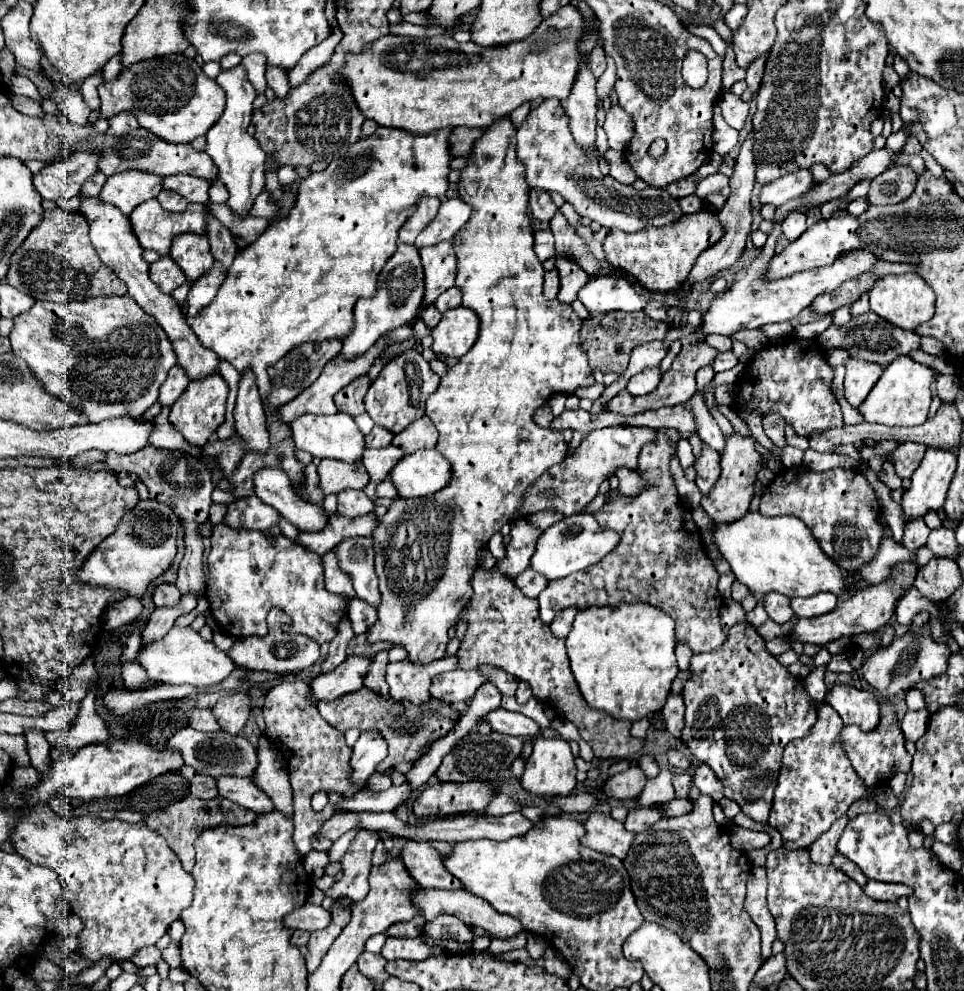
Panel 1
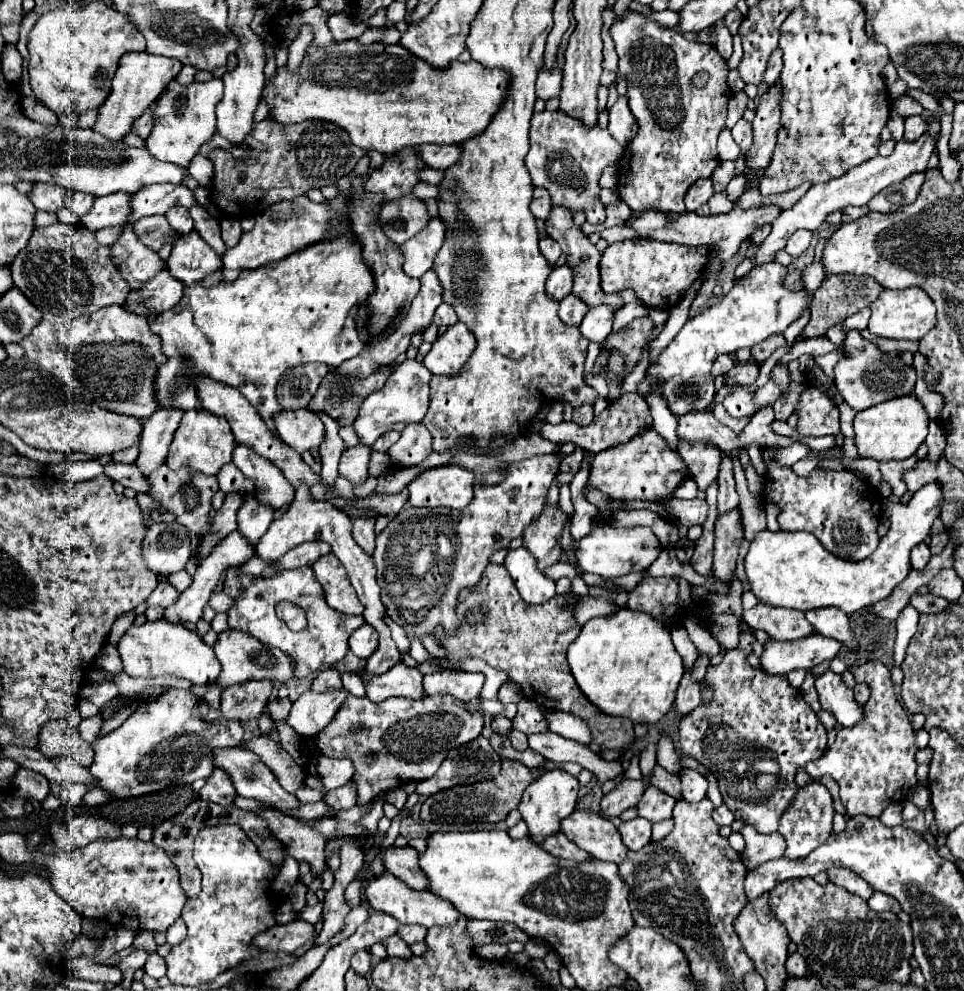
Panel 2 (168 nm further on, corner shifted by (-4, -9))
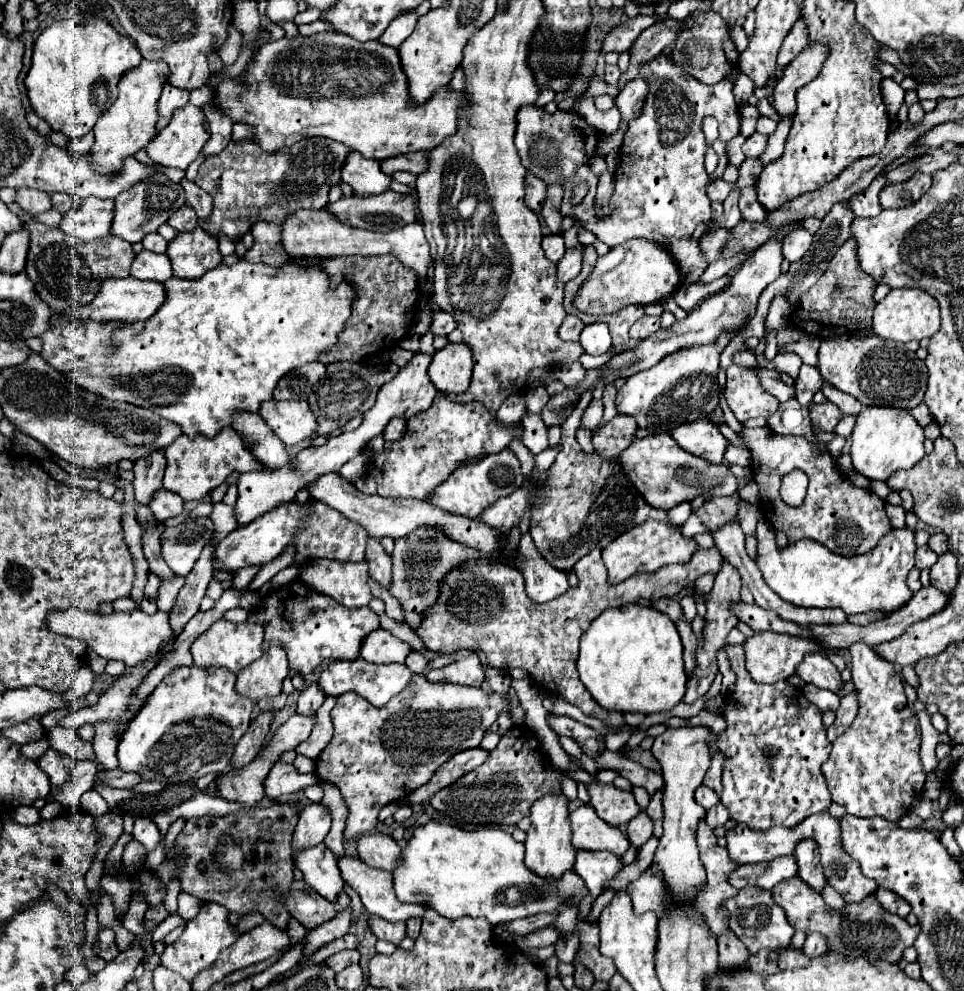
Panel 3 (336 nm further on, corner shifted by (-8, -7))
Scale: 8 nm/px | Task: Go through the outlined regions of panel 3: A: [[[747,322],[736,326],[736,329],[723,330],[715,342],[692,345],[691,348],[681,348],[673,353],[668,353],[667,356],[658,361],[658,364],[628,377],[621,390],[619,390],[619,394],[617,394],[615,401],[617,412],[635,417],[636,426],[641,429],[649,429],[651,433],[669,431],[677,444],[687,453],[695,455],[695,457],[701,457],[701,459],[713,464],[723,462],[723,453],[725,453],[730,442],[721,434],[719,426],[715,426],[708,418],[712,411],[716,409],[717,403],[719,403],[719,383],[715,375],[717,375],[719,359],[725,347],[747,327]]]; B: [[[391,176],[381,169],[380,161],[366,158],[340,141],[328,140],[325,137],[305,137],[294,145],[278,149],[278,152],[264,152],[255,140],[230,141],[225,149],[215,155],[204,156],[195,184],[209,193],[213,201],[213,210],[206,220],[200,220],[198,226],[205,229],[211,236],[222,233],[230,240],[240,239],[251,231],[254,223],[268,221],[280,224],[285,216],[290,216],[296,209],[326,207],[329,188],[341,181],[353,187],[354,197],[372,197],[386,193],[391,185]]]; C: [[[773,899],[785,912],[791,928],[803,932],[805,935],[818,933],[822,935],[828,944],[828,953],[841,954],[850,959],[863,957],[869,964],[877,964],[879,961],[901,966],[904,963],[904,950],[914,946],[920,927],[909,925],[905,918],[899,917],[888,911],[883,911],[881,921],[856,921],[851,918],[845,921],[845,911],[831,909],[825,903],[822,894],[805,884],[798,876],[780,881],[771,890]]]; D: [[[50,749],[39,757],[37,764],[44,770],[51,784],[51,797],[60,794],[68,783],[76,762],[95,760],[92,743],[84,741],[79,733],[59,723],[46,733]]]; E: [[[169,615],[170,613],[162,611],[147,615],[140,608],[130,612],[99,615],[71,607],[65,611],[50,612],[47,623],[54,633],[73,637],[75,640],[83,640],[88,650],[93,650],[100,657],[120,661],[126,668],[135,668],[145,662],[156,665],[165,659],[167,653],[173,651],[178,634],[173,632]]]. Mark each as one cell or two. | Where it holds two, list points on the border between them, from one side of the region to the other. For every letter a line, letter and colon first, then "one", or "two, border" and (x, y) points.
A: two, border (707, 418), (699, 418), (691, 422), (679, 424), (669, 431)
B: two, border (351, 150), (342, 164), (340, 172), (342, 180)
C: one
D: two, border (50, 749), (54, 748), (65, 752), (76, 761)
E: one

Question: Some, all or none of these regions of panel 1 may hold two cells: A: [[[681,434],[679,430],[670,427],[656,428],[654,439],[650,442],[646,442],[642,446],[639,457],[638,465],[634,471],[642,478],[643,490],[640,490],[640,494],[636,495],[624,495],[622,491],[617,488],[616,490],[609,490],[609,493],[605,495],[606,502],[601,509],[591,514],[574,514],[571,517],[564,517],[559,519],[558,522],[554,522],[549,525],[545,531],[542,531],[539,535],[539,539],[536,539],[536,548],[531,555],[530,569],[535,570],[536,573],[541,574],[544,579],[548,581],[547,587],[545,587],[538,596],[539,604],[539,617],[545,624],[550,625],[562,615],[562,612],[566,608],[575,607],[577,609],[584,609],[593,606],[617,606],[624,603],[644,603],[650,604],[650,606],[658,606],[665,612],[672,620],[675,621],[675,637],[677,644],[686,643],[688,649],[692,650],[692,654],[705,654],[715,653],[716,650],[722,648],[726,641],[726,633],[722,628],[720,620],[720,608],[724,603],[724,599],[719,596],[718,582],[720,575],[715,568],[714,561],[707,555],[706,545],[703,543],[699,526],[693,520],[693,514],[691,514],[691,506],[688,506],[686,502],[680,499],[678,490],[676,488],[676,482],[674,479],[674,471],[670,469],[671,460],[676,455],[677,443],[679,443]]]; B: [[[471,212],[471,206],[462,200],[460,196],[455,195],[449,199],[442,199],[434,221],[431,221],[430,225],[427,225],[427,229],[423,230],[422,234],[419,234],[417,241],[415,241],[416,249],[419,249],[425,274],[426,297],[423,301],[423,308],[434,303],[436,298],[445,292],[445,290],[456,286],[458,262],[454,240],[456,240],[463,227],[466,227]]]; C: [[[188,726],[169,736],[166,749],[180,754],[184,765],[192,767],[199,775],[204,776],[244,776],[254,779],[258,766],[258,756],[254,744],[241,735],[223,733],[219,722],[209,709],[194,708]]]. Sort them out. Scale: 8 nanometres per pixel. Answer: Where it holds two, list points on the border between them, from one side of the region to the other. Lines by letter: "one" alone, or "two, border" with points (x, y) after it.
A: two, border (594, 515), (601, 528), (612, 530), (618, 536), (616, 545), (586, 570), (548, 581)
B: two, border (453, 241), (451, 239), (444, 239), (432, 245), (424, 245), (419, 249)
C: two, border (188, 726), (190, 725), (200, 731), (221, 731)

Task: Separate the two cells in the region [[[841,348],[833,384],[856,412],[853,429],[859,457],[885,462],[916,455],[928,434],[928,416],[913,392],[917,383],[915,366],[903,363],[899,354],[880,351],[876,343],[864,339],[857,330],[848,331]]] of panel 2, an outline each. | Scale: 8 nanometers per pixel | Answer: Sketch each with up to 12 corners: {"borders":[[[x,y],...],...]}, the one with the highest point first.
{"borders":[[[848,331],[833,384],[855,412],[914,394],[899,354]],[[912,394],[856,412],[859,457],[916,455],[928,416]]]}

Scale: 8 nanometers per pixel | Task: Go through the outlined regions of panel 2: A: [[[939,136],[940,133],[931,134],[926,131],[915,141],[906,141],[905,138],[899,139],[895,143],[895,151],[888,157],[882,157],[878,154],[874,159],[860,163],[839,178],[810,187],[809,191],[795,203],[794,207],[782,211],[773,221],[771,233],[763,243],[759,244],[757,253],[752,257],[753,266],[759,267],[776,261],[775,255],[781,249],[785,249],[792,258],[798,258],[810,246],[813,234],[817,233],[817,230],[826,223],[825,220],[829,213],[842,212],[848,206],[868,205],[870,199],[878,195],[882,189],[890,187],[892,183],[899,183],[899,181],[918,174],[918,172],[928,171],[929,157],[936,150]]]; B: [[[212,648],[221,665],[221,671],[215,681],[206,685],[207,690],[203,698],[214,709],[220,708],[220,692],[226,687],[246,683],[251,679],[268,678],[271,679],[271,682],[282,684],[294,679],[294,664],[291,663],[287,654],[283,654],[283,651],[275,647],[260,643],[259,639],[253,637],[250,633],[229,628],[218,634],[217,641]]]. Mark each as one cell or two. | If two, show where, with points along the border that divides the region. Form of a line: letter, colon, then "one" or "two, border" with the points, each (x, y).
A: two, border (814, 233), (806, 228), (799, 228), (786, 241), (784, 248)
B: one

